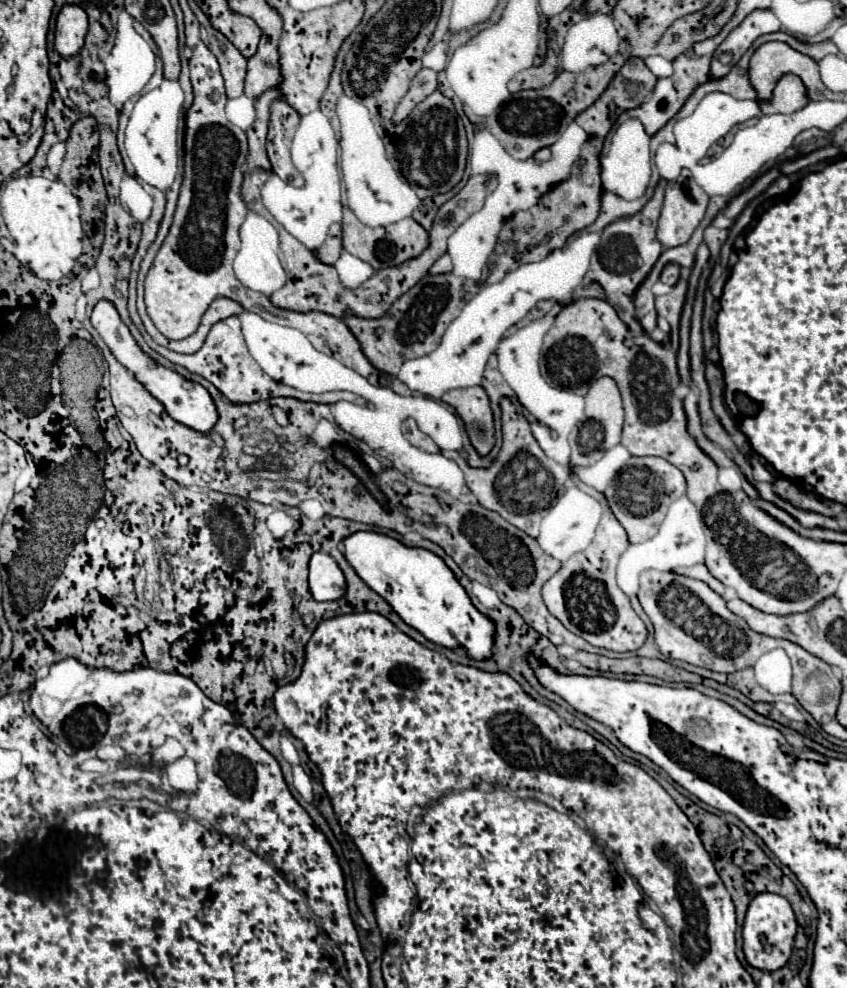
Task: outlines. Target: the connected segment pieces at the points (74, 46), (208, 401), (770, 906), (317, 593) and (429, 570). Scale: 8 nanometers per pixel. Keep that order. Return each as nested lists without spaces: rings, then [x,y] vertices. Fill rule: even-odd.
[[[65,5],[55,25],[55,49],[63,59],[75,57],[87,35],[87,15],[77,5]]]
[[[101,299],[93,313],[91,313],[91,323],[95,327],[95,331],[103,337],[103,341],[107,343],[107,347],[111,349],[111,353],[115,355],[115,359],[125,365],[131,373],[135,373],[135,377],[145,385],[145,389],[149,389],[149,393],[153,393],[153,397],[157,397],[163,405],[165,405],[165,411],[179,423],[195,429],[195,431],[201,431],[201,433],[207,433],[215,427],[217,419],[219,419],[219,413],[217,413],[217,407],[209,395],[209,391],[199,385],[199,383],[193,383],[185,377],[181,377],[179,373],[173,373],[165,367],[159,367],[157,363],[153,363],[135,343],[133,335],[129,333],[127,325],[121,321],[115,305],[107,299]]]
[[[759,893],[749,903],[743,923],[743,953],[747,963],[763,971],[781,969],[793,951],[795,933],[797,933],[797,921],[789,901],[785,901],[785,897],[775,893]]]
[[[315,553],[309,563],[309,589],[317,601],[345,597],[345,575],[329,553]]]
[[[357,531],[347,537],[343,545],[345,557],[357,575],[379,593],[407,625],[447,649],[463,647],[475,661],[485,661],[493,655],[495,621],[475,609],[467,591],[441,557],[427,549],[405,547],[397,539],[373,531]]]

